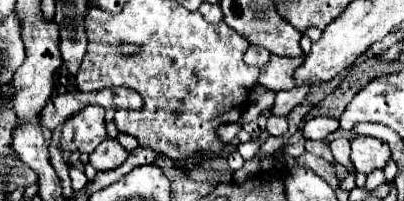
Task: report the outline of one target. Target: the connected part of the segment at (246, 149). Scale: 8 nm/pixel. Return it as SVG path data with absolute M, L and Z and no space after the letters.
M264 130L260 136L258 136L258 140L250 140L250 142L244 142L244 144L238 144L238 152L242 154L242 158L244 160L250 160L250 158L254 158L256 154L258 154L258 150L264 146L264 142L270 138L270 134L268 134L268 130Z

